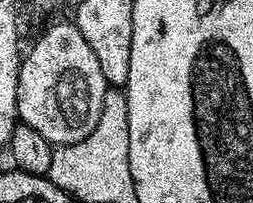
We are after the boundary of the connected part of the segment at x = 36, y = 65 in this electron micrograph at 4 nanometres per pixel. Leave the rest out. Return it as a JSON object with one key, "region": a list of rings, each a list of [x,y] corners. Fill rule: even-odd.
{"region":[[[76,23],[53,24],[30,46],[29,53],[26,56],[24,53],[21,60],[21,69],[17,71],[17,115],[20,123],[43,134],[49,144],[74,144],[95,130],[95,122],[99,122],[99,114],[103,110],[106,91],[103,70],[99,70],[99,62]]]}

